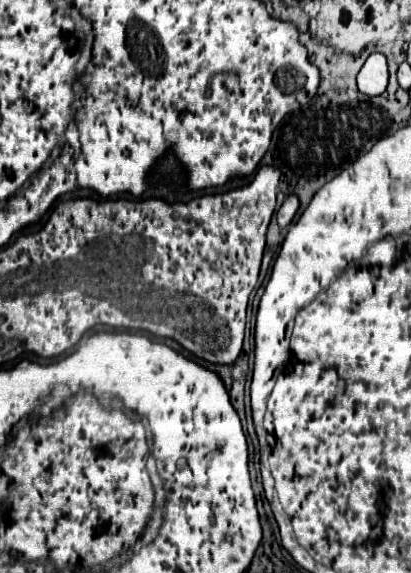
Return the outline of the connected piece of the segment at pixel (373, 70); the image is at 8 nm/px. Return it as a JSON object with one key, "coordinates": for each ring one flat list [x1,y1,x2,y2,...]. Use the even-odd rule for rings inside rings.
{"coordinates":[[371,54,357,74,359,92,367,96,379,96,381,92,385,92,387,80,389,80,387,60,383,54]]}

